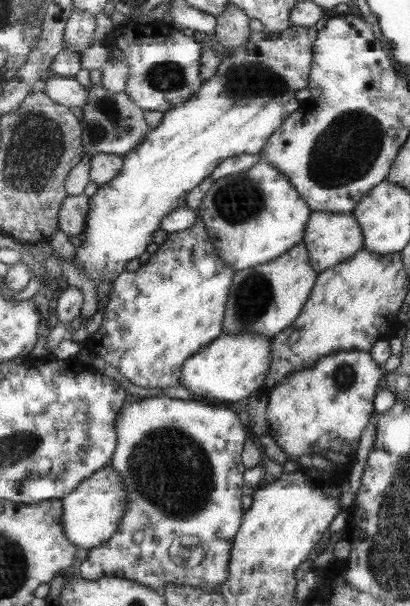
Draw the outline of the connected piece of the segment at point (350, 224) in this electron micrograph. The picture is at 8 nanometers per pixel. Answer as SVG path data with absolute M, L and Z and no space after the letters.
M316 211L310 214L308 223L306 223L304 239L301 242L306 245L310 255L310 263L313 263L313 269L318 274L344 262L346 259L351 258L353 254L359 253L364 247L364 236L357 219L352 213L338 214Z

